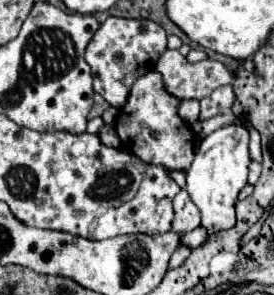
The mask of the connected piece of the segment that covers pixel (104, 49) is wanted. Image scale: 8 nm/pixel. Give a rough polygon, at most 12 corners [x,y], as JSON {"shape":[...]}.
{"shape":[[109,16],[85,52],[93,90],[113,108],[155,68],[167,34]]}

